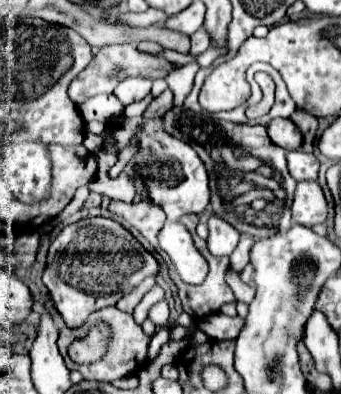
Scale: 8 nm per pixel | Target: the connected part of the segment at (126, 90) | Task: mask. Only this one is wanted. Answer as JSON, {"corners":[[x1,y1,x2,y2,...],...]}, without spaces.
{"corners":[[126,77,114,91,114,95,124,103,130,105,134,101,144,99,152,89,152,79,146,77]]}

